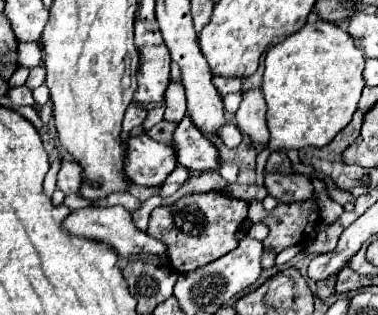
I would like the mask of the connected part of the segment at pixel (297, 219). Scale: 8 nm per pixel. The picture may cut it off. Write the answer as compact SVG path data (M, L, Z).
M316 193L310 200L299 203L279 203L273 211L265 211L261 201L249 203L249 219L251 221L263 221L269 227L269 235L263 241L263 247L271 247L275 253L283 251L285 247L297 245L305 241L320 222L319 204Z

